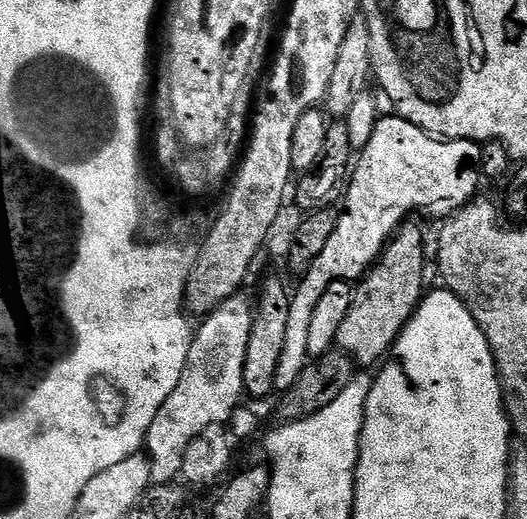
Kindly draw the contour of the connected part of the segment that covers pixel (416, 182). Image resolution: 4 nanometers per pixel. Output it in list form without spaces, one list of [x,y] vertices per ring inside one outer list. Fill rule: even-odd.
[[[391,117],[377,121],[370,140],[359,151],[343,195],[344,208],[339,211],[337,227],[325,248],[302,274],[296,294],[294,290],[291,295],[286,342],[276,368],[277,391],[288,390],[298,380],[301,365],[308,358],[306,332],[310,332],[310,316],[314,316],[318,299],[330,284],[363,278],[389,238],[415,210],[425,210],[430,217],[443,220],[477,197],[476,189],[482,183],[481,143],[465,138],[438,138],[402,117]]]

